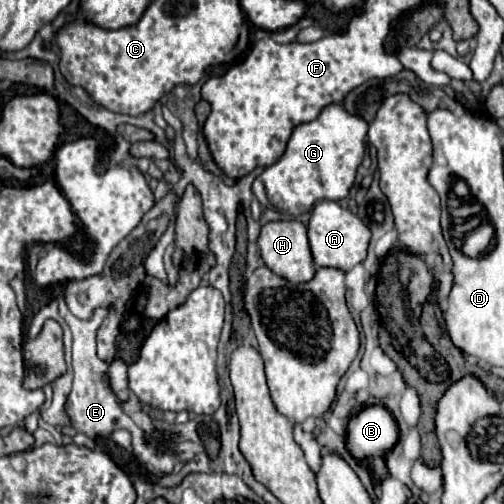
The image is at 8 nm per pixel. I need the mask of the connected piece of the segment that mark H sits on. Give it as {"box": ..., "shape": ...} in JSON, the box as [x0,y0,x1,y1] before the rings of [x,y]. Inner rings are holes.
{"box":[257,220,315,282],"shape":[[[279,220],[279,222],[265,224],[257,244],[259,244],[259,252],[265,266],[269,266],[275,274],[291,282],[309,282],[315,276],[315,262],[309,248],[307,228],[299,220]]]}

